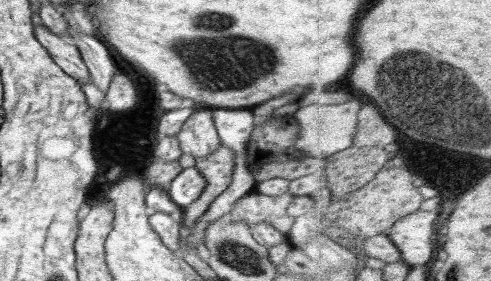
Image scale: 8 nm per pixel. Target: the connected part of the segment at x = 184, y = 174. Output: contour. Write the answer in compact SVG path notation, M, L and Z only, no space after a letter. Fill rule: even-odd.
M196 166L182 168L181 173L171 182L168 194L177 205L184 208L200 198L207 187L206 183L207 180Z

